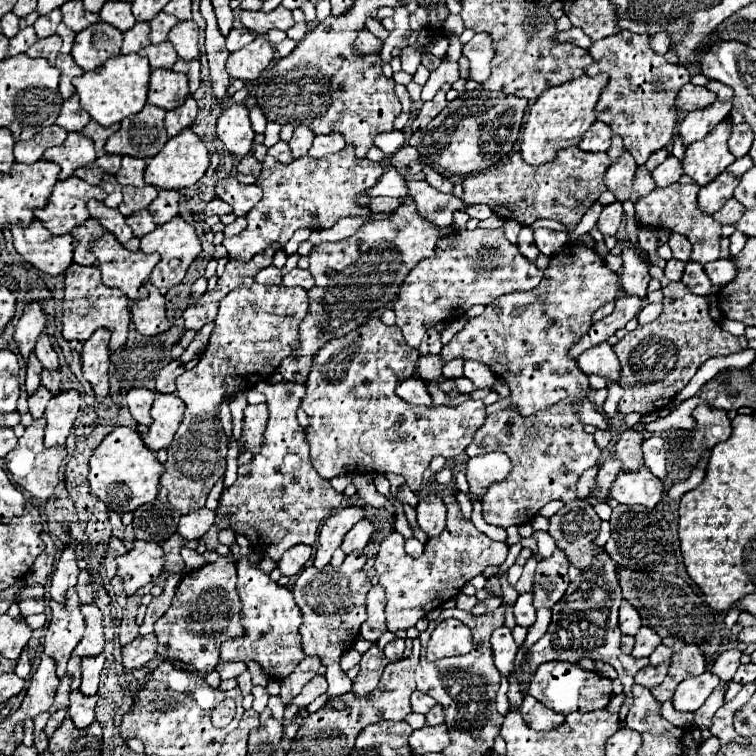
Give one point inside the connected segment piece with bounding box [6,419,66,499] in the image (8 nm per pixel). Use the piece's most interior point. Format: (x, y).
(35, 467)

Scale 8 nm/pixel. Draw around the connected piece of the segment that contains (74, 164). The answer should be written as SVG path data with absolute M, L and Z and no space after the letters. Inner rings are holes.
M70 131L62 145L44 151L44 159L58 163L62 167L60 179L68 179L78 167L90 165L96 159L96 151L90 137L82 137L78 131Z

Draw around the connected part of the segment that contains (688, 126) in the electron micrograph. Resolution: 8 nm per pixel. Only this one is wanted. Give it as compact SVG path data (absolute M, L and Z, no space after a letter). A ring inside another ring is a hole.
M710 81L708 83L708 89L714 91L718 95L718 99L710 107L706 107L706 109L686 113L686 117L680 121L678 137L682 139L684 147L688 147L694 141L704 139L730 113L732 95L734 95L732 89L726 87L726 85L722 85L720 81Z

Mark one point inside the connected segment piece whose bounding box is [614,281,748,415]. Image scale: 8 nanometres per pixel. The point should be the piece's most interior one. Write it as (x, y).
(657, 360)

